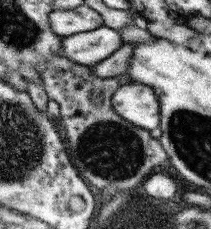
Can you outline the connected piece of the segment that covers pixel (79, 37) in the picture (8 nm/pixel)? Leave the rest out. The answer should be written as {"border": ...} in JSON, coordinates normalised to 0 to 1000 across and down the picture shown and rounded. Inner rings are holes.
{"border":[[[488,109],[422,140],[294,162],[284,236],[365,275],[431,284],[479,271],[573,201],[578,162],[555,131]]]}

